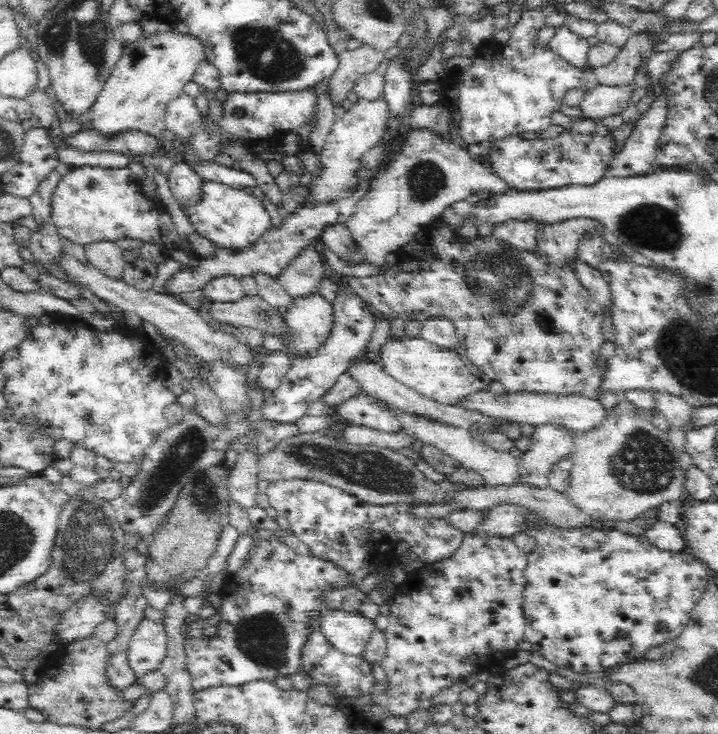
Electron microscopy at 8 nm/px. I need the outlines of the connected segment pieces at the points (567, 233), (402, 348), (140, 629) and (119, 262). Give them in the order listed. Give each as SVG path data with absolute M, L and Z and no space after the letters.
M570 218L548 224L538 236L537 252L544 261L562 265L567 259L577 257L577 250L586 236L602 236L604 223L595 218Z
M405 336L396 341L390 339L381 348L380 355L380 365L382 365L384 371L390 374L397 382L400 382L400 384L406 386L409 390L414 390L423 397L443 405L465 406L465 402L469 398L472 398L478 393L490 390L490 386L493 383L468 357L462 357L460 352L442 350L434 346L434 344L424 341L420 336L416 336L413 339Z
M147 616L140 618L128 651L129 665L135 676L140 678L148 671L157 669L165 652L164 625L150 620Z
M102 240L83 246L88 261L104 275L121 279L122 272L127 266L128 258L115 241Z

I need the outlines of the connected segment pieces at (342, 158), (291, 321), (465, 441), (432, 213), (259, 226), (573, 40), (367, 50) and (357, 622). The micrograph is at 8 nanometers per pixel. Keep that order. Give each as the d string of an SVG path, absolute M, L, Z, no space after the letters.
M385 93L368 100L359 98L341 118L336 118L330 132L326 134L325 144L318 155L321 158L322 172L313 179L313 195L307 204L326 202L327 199L336 198L342 190L353 188L358 182L354 179L354 170L360 166L358 158L366 150L382 139L388 132L388 118L391 112Z
M314 294L314 296L308 296L308 298L296 298L294 299L294 306L290 310L286 311L282 320L282 334L280 334L280 342L282 342L282 350L288 353L288 361L290 367L296 361L308 357L315 357L318 350L322 348L325 340L330 336L333 321L334 312L333 306L322 296Z
M401 413L403 418L403 430L410 434L417 434L426 445L433 444L446 454L457 458L466 468L473 468L485 478L490 486L511 485L514 483L514 470L516 470L516 458L508 452L497 451L484 447L478 441L468 435L468 431L444 424L434 423L428 419L414 419L408 413Z
M415 129L403 136L401 155L396 157L384 174L372 180L370 192L358 203L357 211L344 222L350 246L347 250L337 251L338 256L348 268L361 264L384 266L388 254L397 254L404 246L408 246L418 232L442 217L449 206L483 190L492 195L518 191L498 176L493 166L471 159L467 149L452 143L450 138L435 135L430 129Z
M203 179L198 200L184 202L181 208L194 224L198 235L210 245L214 244L230 251L250 247L264 232L273 228L270 215L264 209L261 200L242 189L238 190L212 180Z
M564 26L556 28L548 46L578 70L592 71L596 67L590 64L588 55L591 48L587 40L576 36Z
M362 43L360 48L346 50L337 57L339 64L329 80L328 88L339 105L352 90L358 76L378 68L380 62L384 60L384 52L376 49L374 45Z
M325 609L318 620L318 629L342 654L360 658L372 634L372 620L358 612Z

